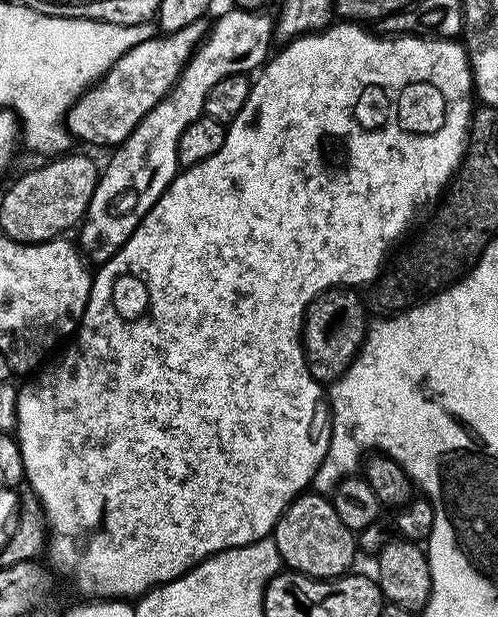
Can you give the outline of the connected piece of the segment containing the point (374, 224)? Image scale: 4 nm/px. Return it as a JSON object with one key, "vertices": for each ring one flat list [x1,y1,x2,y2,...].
{"vertices":[[335,21,327,26,324,32,301,34,291,42,285,43,281,47,282,51,279,54,277,51,257,71,256,77,258,79,255,77,250,84,248,104,244,104,244,108,240,108,240,116,236,116,226,126,226,139,220,148,220,152,216,152,216,156,208,156,208,160,204,160,200,164,185,167,170,181,170,187,165,190,160,196,160,200,156,200,154,207,140,220,140,224,132,232,129,240,108,261,101,263,97,267,98,274,96,270,90,284,88,304,84,308,82,320,79,322,77,330,72,335,72,341,69,343,71,346,55,362,53,360,47,361,33,377,26,380,31,380,31,382,26,382,23,386,20,386,18,390,16,441,19,452,22,453,25,481,36,492,36,496,42,502,42,507,46,513,48,537,44,554,45,557,50,557,48,559,49,565,59,575,70,574,75,588,82,593,82,596,89,596,94,600,134,600,145,594,147,590,153,590,155,586,163,586,164,583,171,582,173,578,187,574,191,568,203,562,205,558,211,558,222,550,231,550,237,546,247,546,250,542,271,537,274,533,276,520,280,520,280,516,286,511,286,507,313,483,316,472,328,452,328,444,330,443,330,404,323,383,317,382,306,367,306,357,302,351,302,318,306,315,310,301,317,294,324,293,325,290,329,290,332,286,362,288,362,285,365,287,367,284,373,283,383,273,382,261,385,260,386,253,405,236,406,229,413,224,414,217,418,214,418,209,421,206,428,205,429,202,435,201,434,203,437,203,443,197,444,191,449,187,454,175,458,172,459,166,462,164,463,158,468,153,468,131,472,113,470,98,472,102,475,92,474,73,470,71,470,56,465,45,453,38,415,36,412,34,390,37,383,36,378,32,373,34,370,30,373,29,357,22]]}

